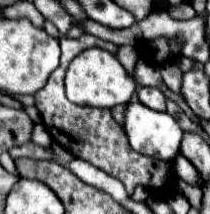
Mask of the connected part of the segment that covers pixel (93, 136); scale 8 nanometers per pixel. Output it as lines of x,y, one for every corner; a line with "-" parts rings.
84,34
80,38
68,38
68,36
60,38
60,48
62,48
60,66
50,74
48,84
40,92
36,92
36,96
34,96
36,98
36,108
40,110
40,114
44,118
46,130
50,132
54,142
58,142
62,148
70,150
76,158
82,158
82,160
94,164
96,168
104,170
106,174
118,178
124,184
126,192
134,192
134,188
138,184
150,188
150,192
154,192
154,194
158,194
160,188
164,192
164,190
168,190
170,178
172,178
172,166
168,162
148,158
148,156
142,156
142,154
136,154
134,150
130,150
130,146
126,144
126,134
124,134
122,126
112,118
108,108
84,108
84,106
72,104
66,98
64,74
66,74
66,68
68,68
70,60
74,56
78,56
82,50
94,48
94,46
104,48
112,54
118,54
118,48
120,48
120,46
116,46
112,42
104,42
104,40
100,40
92,34

